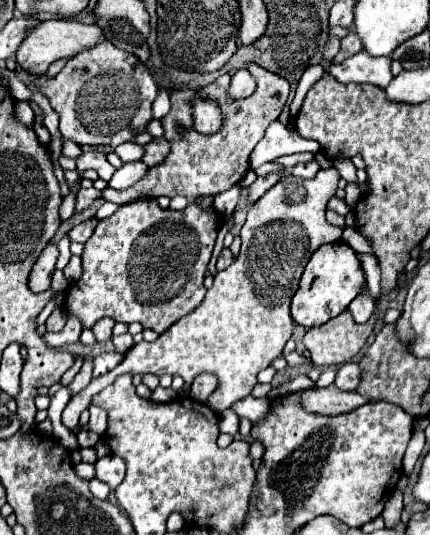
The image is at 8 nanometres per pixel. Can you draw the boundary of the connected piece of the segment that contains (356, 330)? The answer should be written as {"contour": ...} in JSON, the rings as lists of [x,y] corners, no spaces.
{"contour":[[[342,311],[338,317],[326,321],[320,327],[312,327],[304,335],[304,345],[310,351],[310,359],[314,365],[342,365],[358,355],[364,347],[368,335],[374,329],[376,315],[364,325],[356,325],[352,321],[350,311]]]}

